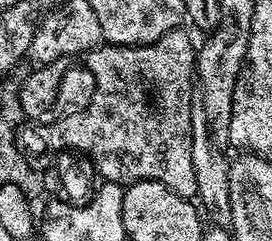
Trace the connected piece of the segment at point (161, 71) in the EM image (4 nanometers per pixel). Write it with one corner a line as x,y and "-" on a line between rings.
178,28
167,32
163,36
159,36
159,40
147,43
146,46
115,46
112,44
102,44
90,50
84,55
83,62
89,69
89,78
91,84
101,84
101,90
107,90
107,94
115,94
109,96
113,100
117,100
115,104
119,106
119,128
115,128
117,132
109,132
109,138
97,138
97,134
91,134
91,152
95,154
93,166
96,173
100,175
106,182
119,182
128,184
131,182
162,182
167,188
171,188
179,196
187,199
192,199
197,192
195,184
195,164
191,160
191,140
193,139
193,129
191,128
191,116
193,115
193,107
195,105
195,67
197,65
197,55
195,53
195,42
184,34
184,29

